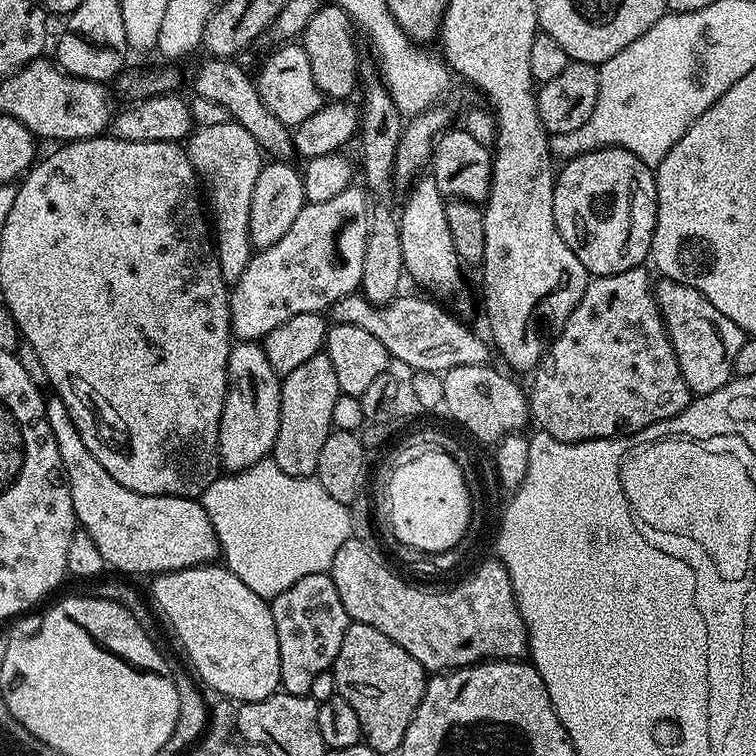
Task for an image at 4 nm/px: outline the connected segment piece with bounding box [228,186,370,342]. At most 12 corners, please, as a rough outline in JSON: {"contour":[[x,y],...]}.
{"contour":[[370,200],[305,203],[228,298],[263,341],[359,289]]}

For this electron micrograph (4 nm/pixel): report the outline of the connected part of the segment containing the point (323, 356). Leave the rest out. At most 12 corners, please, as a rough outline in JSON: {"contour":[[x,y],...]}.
{"contour":[[323,350],[283,377],[282,474],[315,477],[334,431],[338,377]]}

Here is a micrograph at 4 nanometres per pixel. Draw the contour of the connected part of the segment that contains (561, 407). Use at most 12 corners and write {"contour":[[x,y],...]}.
{"contour":[[641,266],[589,279],[531,377],[562,442],[693,400]]}

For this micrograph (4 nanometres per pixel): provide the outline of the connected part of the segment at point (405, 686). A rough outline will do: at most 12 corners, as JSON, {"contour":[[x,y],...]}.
{"contour":[[352,622],[330,671],[363,743],[399,753],[426,670]]}

